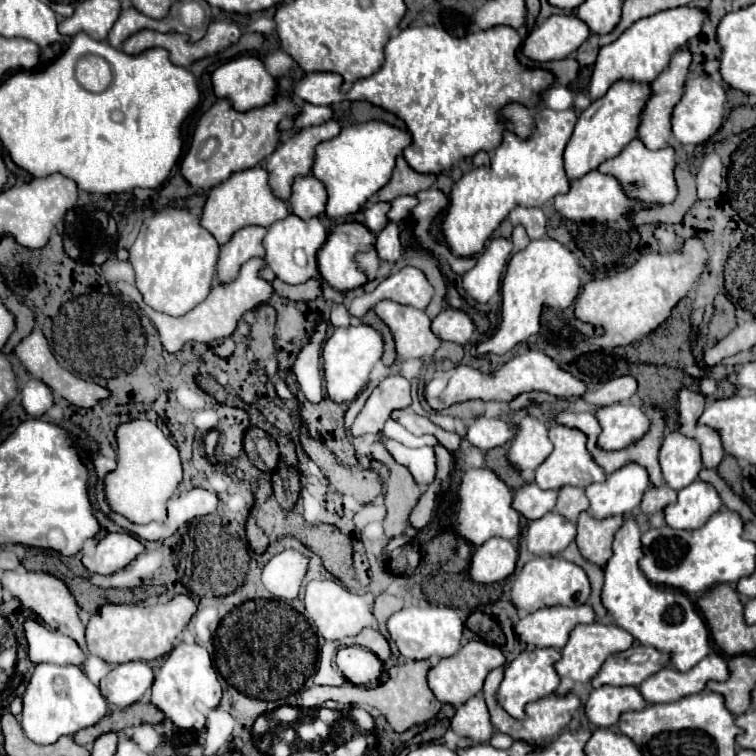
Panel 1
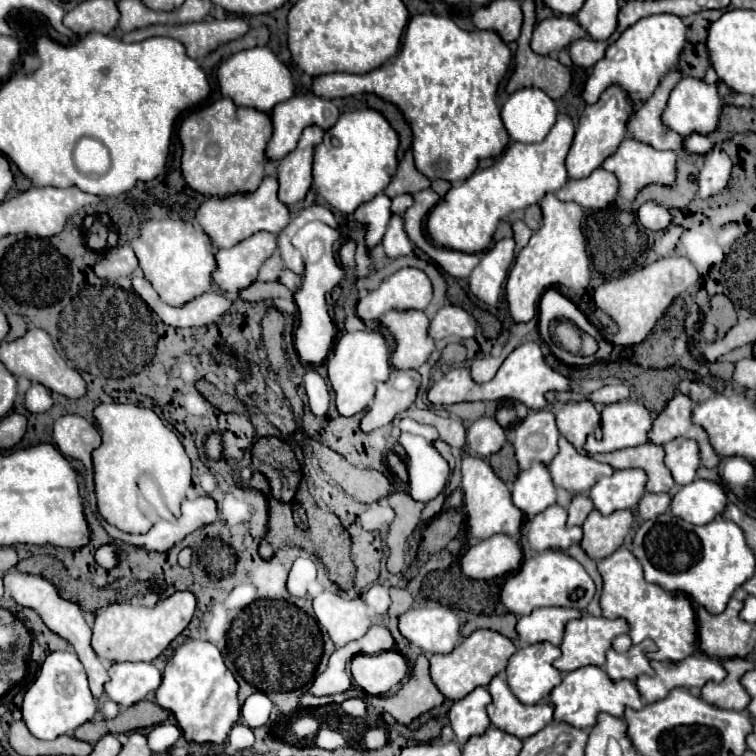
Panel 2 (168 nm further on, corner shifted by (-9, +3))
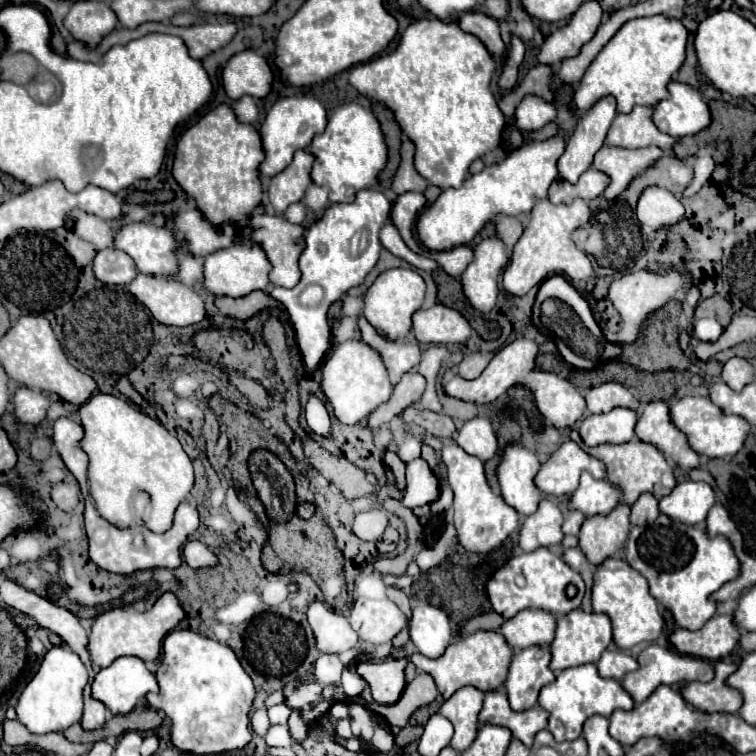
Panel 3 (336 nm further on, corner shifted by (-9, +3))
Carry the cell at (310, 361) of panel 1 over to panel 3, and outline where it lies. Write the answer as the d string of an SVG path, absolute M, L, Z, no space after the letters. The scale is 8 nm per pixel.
M310 395L306 407L304 407L304 413L306 413L306 421L308 421L308 427L318 433L318 435L328 435L330 433L330 415L328 415L328 409L324 405L322 399L318 399L316 395Z

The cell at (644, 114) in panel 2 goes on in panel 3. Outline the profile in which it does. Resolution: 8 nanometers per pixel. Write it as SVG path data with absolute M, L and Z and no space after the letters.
M634 107L630 115L618 113L608 131L606 143L628 149L656 145L664 151L670 151L676 139L658 131L658 127L652 123L652 113L652 107Z

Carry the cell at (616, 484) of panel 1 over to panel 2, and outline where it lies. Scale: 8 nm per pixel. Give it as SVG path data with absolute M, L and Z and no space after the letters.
M640 469L614 471L610 477L598 479L590 487L588 497L602 515L610 515L612 511L630 509L638 505L644 495L644 483L646 473Z

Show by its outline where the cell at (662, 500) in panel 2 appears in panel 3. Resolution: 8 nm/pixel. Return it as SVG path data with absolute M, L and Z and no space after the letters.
M644 493L644 495L640 495L640 499L632 505L632 515L630 515L632 525L652 523L652 519L656 519L656 517L660 515L658 503L660 503L660 499L654 497L652 493Z

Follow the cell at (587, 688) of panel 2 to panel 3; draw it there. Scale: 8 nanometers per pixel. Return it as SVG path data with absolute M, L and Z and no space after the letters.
M588 663L588 665L580 665L580 667L570 667L568 671L562 671L554 683L544 685L540 689L538 705L550 713L548 731L554 735L554 739L572 741L582 735L582 725L588 717L592 717L592 715L610 717L614 709L630 711L634 707L634 701L618 679L600 677L596 671L596 665Z

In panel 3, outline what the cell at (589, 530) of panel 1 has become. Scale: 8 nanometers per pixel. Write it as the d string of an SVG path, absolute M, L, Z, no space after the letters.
M620 503L608 515L588 517L580 529L580 549L592 565L600 565L604 559L616 555L616 545L628 539L630 531L630 505Z

